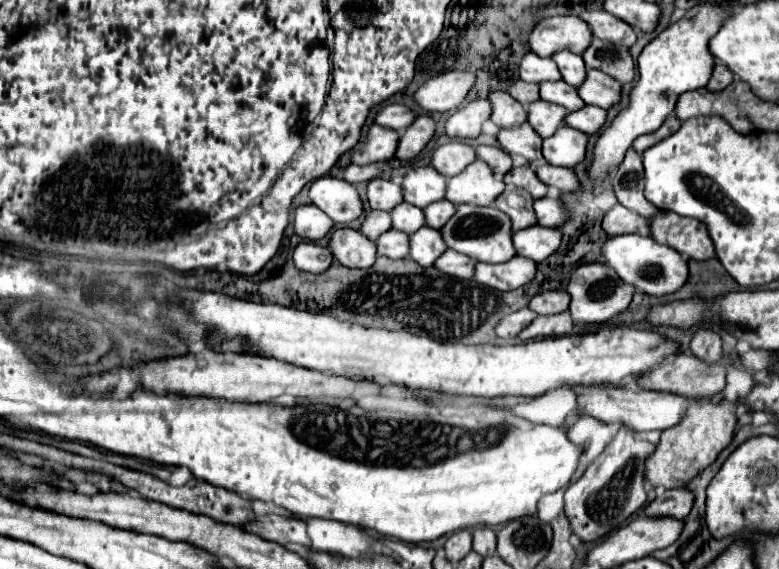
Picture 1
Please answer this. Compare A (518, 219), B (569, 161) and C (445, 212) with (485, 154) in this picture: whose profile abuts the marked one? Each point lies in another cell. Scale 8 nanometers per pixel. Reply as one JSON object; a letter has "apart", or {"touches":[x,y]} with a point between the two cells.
{"A":"apart","B":"apart","C":"apart"}

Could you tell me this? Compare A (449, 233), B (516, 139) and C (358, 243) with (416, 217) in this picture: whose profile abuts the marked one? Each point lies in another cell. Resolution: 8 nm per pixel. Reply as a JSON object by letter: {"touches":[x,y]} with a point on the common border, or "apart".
{"A":"apart","B":"apart","C":"apart"}

